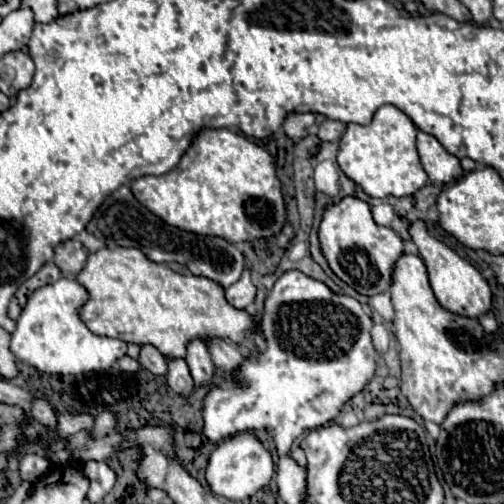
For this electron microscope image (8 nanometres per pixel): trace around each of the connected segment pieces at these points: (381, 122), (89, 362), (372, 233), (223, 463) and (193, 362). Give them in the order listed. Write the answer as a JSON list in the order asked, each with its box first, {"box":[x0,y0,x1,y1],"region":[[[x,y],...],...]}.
[{"box":[338,105,428,197],"region":[[[382,105],[380,111],[374,113],[370,125],[348,123],[344,137],[340,139],[338,165],[372,197],[414,195],[428,183],[428,175],[416,151],[416,133],[418,129],[406,113],[394,105]]]},{"box":[10,277,126,375],"region":[[[62,277],[52,285],[36,289],[16,321],[10,343],[12,353],[38,371],[54,375],[82,375],[88,371],[110,369],[126,355],[126,343],[94,335],[80,319],[84,301],[88,301],[88,291],[76,279]]]},{"box":[320,197,404,297],"region":[[[344,197],[338,205],[326,209],[320,223],[320,243],[330,269],[360,295],[372,297],[388,291],[392,285],[392,265],[404,255],[404,243],[390,227],[378,227],[370,215],[368,203],[356,197]]]},{"box":[206,433,274,501],"region":[[[236,433],[212,451],[208,467],[206,467],[206,479],[214,495],[230,499],[230,501],[240,501],[246,497],[252,497],[256,491],[264,489],[274,475],[274,461],[272,453],[264,447],[264,443],[254,435],[254,433]]]},{"box":[186,339,214,387],"region":[[[196,339],[196,341],[192,341],[188,345],[186,363],[190,367],[190,373],[194,377],[196,387],[208,387],[208,385],[212,385],[212,379],[214,379],[214,363],[212,363],[212,357],[210,357],[204,341]]]}]

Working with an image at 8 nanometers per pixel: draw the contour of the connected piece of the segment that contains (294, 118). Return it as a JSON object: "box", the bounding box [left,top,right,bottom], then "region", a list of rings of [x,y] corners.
{"box":[284,113,314,141],"region":[[[294,113],[288,115],[284,121],[284,131],[290,139],[300,141],[304,137],[308,137],[308,129],[314,125],[314,115],[312,113]]]}

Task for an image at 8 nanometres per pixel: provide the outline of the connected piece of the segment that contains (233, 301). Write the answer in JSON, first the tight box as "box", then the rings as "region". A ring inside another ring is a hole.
{"box":[226,269,256,309],"region":[[[244,269],[242,277],[234,285],[226,287],[226,299],[228,299],[230,305],[234,305],[238,309],[246,309],[250,303],[254,303],[256,285],[252,283],[252,277],[250,277],[248,269]]]}

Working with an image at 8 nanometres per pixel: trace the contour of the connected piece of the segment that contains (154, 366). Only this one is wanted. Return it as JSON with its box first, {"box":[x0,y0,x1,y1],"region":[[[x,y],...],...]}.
{"box":[140,345,168,375],"region":[[[144,345],[140,351],[140,365],[148,371],[152,371],[154,375],[164,375],[168,371],[168,363],[166,357],[152,345]]]}

